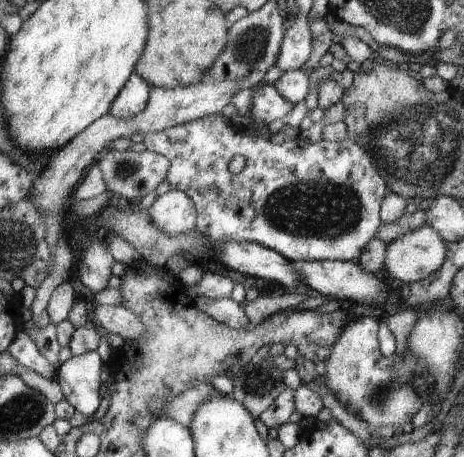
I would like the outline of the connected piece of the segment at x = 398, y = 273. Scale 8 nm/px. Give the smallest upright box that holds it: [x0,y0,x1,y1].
[384,225,448,284]

